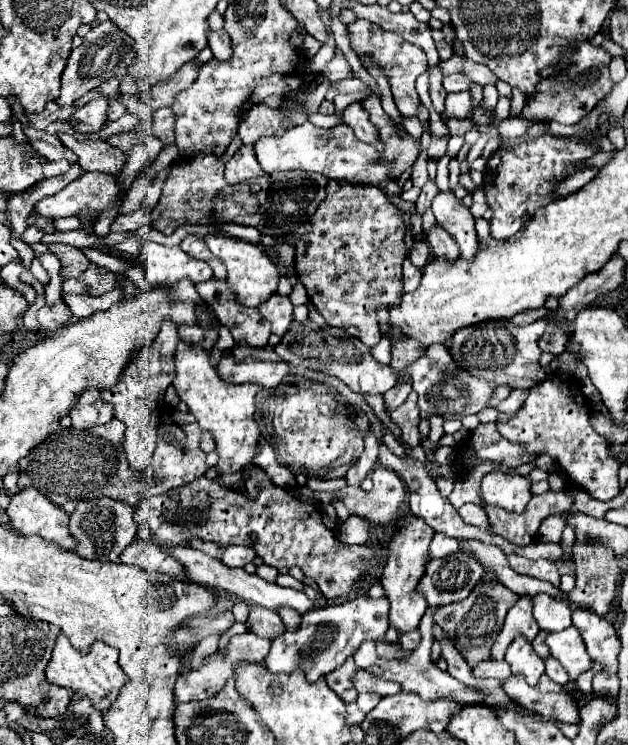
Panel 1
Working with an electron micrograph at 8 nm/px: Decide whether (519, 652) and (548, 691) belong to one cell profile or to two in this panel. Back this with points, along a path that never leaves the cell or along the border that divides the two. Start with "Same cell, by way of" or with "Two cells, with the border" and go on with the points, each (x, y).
Two cells, with the border (511, 675), (514, 675), (515, 677), (523, 677), (523, 681), (526, 681), (527, 685), (537, 686), (539, 679), (545, 673)

